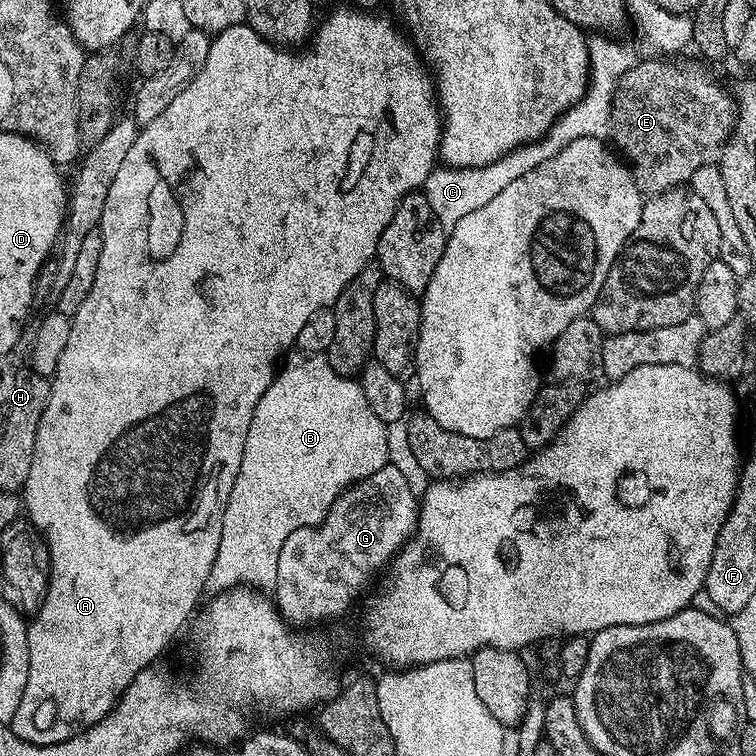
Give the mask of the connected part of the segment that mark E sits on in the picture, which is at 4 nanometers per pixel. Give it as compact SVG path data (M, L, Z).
M648 58L652 60L637 59L634 66L630 66L630 70L626 70L626 74L622 74L622 78L618 78L618 86L614 90L614 98L612 99L612 122L610 125L610 140L614 145L615 151L626 161L629 168L632 169L632 177L638 186L640 195L647 198L657 196L671 188L678 188L687 185L691 181L694 170L698 170L701 166L717 163L720 154L724 150L725 144L732 136L732 128L736 125L736 101L733 93L728 92L703 68L705 65L700 64L671 64L668 58Z

